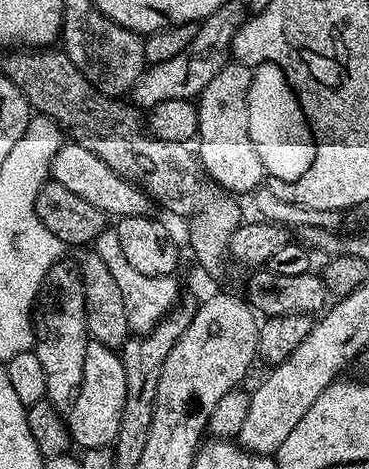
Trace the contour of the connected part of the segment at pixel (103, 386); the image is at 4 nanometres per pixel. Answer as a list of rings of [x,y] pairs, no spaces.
[[[87,340],[84,351],[84,379],[78,388],[76,399],[68,410],[70,440],[79,450],[105,449],[113,446],[116,431],[120,431],[120,411],[124,411],[124,363],[115,350],[104,343]]]

